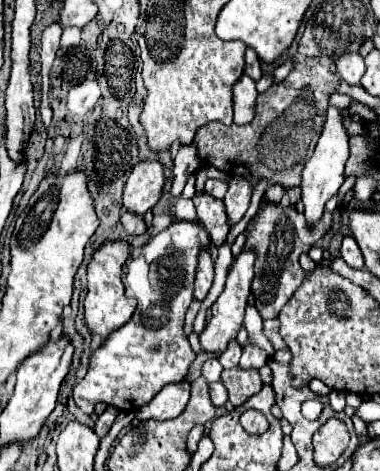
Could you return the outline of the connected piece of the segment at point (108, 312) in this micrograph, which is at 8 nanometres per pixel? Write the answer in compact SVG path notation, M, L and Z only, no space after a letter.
M113 241L113 243L105 243L103 247L99 247L87 267L85 327L89 329L91 335L99 335L101 341L105 341L113 331L125 325L135 311L137 301L125 297L125 289L121 283L121 271L127 259L129 259L129 245L121 241Z

